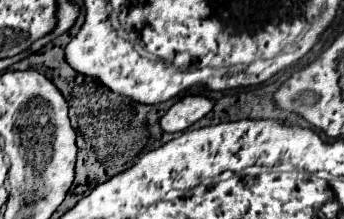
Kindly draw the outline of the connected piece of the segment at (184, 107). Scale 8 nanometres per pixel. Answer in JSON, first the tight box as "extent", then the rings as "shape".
{"extent":[160,95,214,133],"shape":[[[186,95],[168,109],[168,113],[160,119],[160,125],[168,133],[180,133],[192,123],[200,121],[204,115],[208,115],[212,107],[214,107],[214,101],[210,97],[200,97],[200,95],[188,97]]]}

